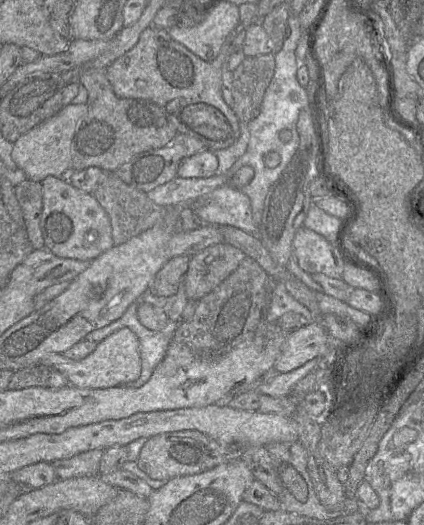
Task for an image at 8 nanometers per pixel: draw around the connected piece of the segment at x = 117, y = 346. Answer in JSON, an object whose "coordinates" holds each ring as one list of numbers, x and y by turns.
{"coordinates":[[121,328,99,342,95,350,81,360,72,360,63,354,50,354,43,357,40,364,59,371,70,385,78,388,126,386,126,383,135,381,141,374,139,341,129,328]]}

